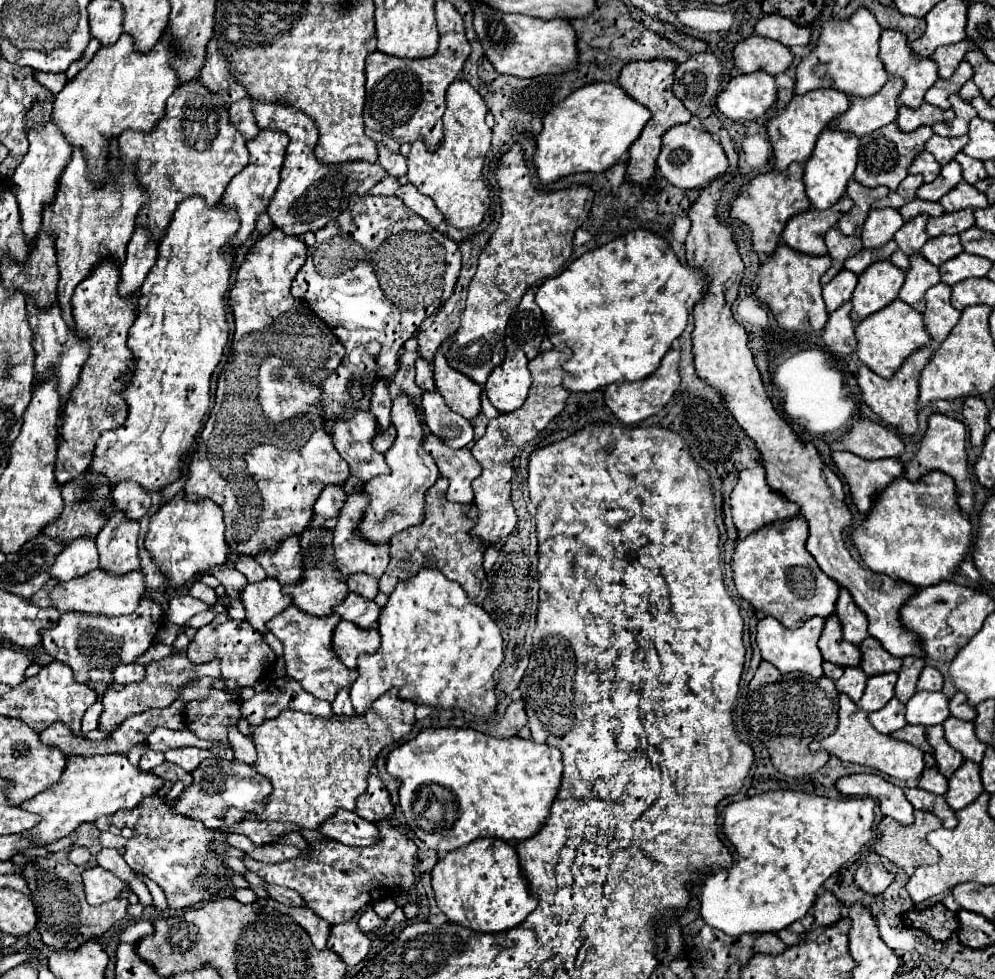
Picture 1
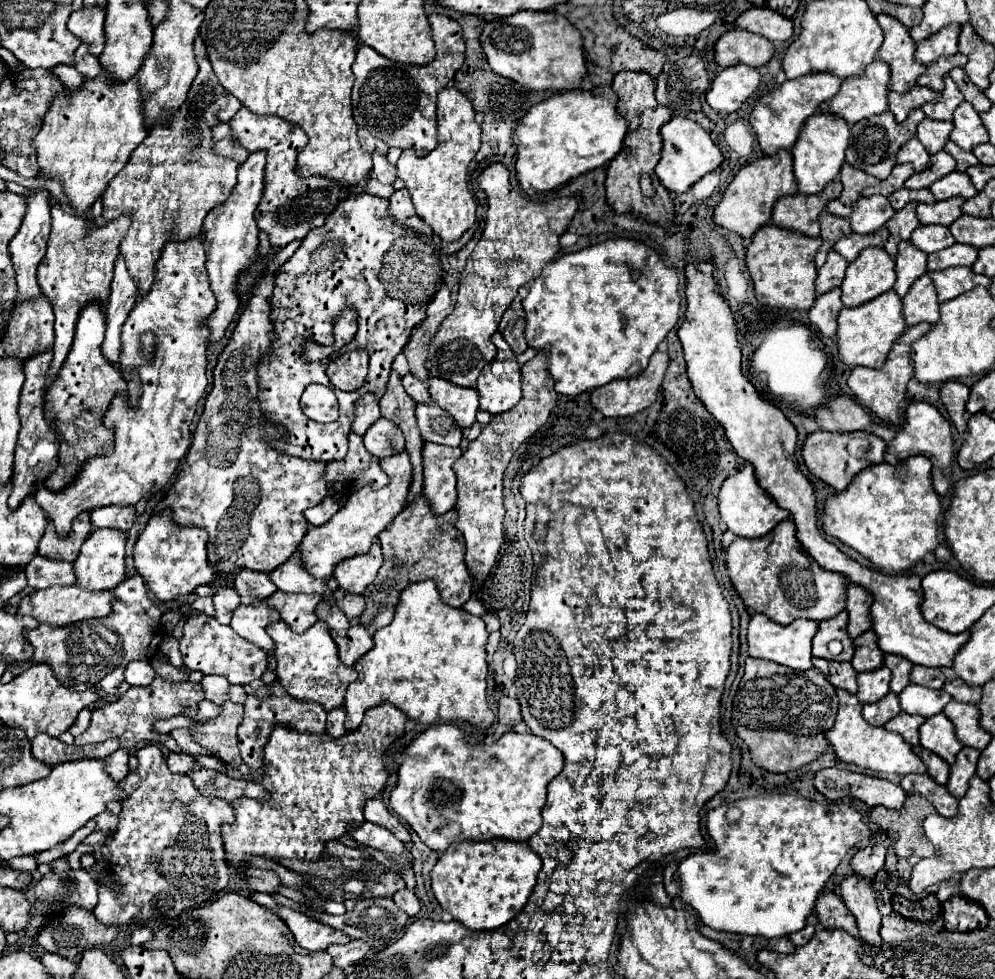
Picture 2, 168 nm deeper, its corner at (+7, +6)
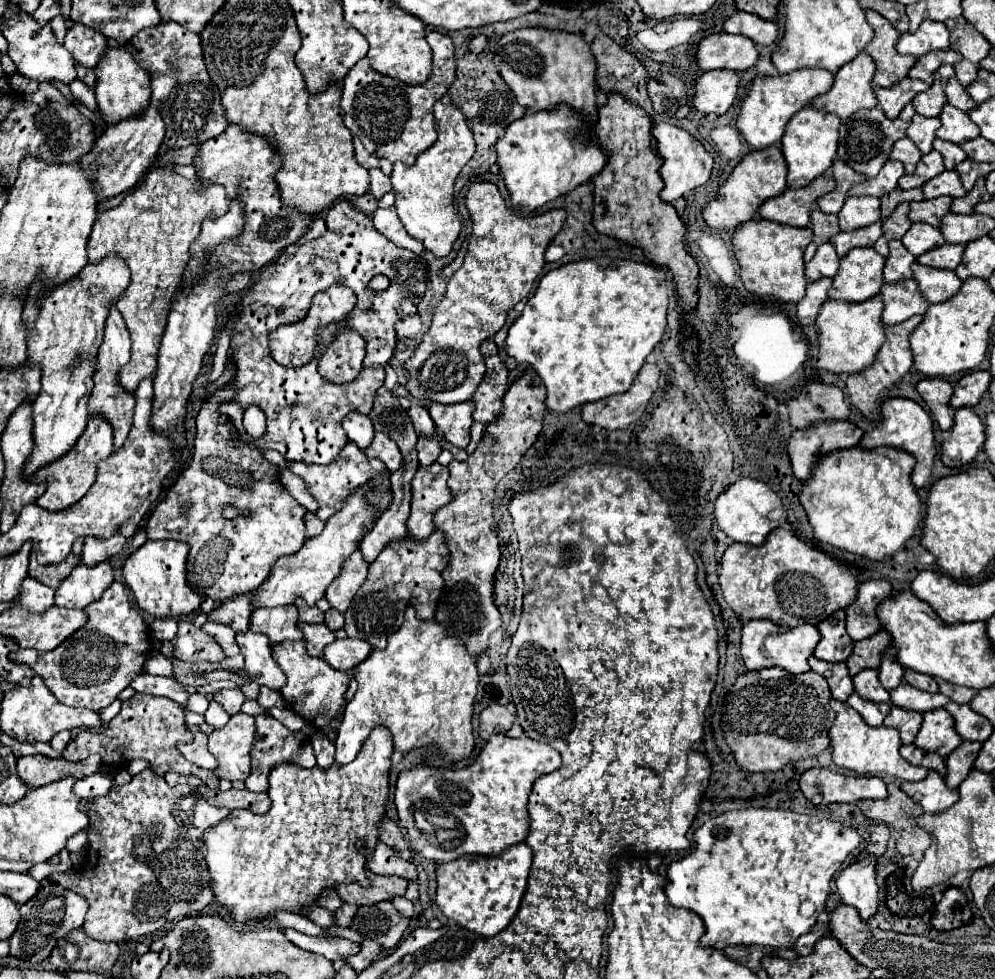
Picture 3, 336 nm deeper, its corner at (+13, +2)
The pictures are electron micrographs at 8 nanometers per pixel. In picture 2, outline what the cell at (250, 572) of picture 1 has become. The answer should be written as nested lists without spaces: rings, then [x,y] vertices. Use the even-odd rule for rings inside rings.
[[[241,568],[235,574],[233,586],[241,594],[241,604],[251,604],[255,598],[267,598],[277,590],[265,572],[253,572],[247,568]]]

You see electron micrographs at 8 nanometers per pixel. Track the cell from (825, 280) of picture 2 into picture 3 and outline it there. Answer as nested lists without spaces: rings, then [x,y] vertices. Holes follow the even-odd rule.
[[[827,242],[827,244],[821,244],[815,256],[811,258],[811,262],[805,264],[805,276],[809,282],[819,280],[823,276],[833,278],[837,274],[837,268],[839,268],[839,256],[835,252],[835,246]]]

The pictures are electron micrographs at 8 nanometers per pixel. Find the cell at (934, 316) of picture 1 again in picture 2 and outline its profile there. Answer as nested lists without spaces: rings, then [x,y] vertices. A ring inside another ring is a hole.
[[[929,274],[921,276],[903,298],[903,314],[909,326],[915,326],[919,322],[929,322],[931,326],[937,324],[941,312],[939,312],[935,284]]]

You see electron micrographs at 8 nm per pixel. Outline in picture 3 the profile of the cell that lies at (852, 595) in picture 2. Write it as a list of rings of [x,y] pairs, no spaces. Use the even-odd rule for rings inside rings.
[[[867,580],[859,586],[857,600],[845,610],[847,612],[847,634],[853,640],[863,640],[881,630],[881,622],[875,616],[877,604],[893,596],[889,580]]]

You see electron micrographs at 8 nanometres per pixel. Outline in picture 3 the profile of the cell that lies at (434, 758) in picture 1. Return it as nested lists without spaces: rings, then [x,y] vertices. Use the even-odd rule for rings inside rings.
[[[495,734],[485,742],[481,754],[467,768],[455,770],[455,768],[413,766],[411,770],[403,770],[395,788],[395,808],[399,814],[399,822],[407,830],[407,840],[411,848],[423,858],[429,858],[437,864],[457,860],[465,854],[499,856],[505,848],[517,842],[523,842],[527,836],[527,800],[533,788],[533,782],[539,776],[557,770],[559,766],[561,766],[561,754],[555,748],[543,742],[535,742],[527,736],[509,738],[505,734]],[[427,814],[453,816],[457,824],[455,828],[419,828],[421,818],[425,820]]]

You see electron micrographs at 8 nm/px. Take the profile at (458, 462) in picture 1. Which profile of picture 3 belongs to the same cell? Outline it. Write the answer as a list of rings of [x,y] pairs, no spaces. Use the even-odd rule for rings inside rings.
[[[431,464],[431,468],[419,468],[413,478],[413,498],[411,498],[411,516],[407,520],[409,536],[415,540],[425,540],[433,534],[433,514],[451,500],[447,488],[449,470],[441,464]]]

